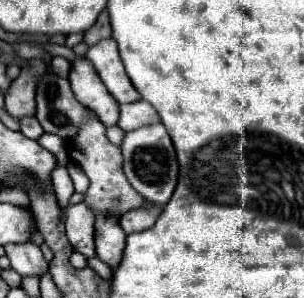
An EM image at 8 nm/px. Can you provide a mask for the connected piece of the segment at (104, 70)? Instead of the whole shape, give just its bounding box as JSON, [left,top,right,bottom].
[86,37,140,103]

